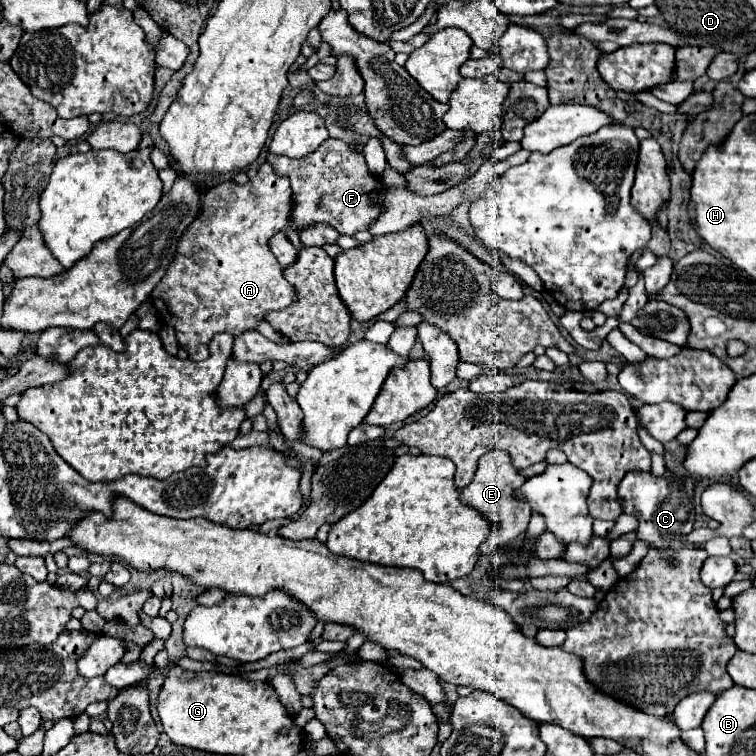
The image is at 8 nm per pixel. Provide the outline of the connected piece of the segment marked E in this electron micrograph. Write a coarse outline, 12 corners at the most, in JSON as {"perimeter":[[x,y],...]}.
{"perimeter":[[495,448],[480,457],[460,501],[494,525],[490,559],[524,535],[532,511],[512,493],[524,477]]}

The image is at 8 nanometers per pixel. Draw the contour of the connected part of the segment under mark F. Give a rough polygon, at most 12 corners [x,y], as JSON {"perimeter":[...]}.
{"perimeter":[[328,137],[302,159],[268,155],[294,191],[290,225],[354,235],[380,209],[364,155]]}

